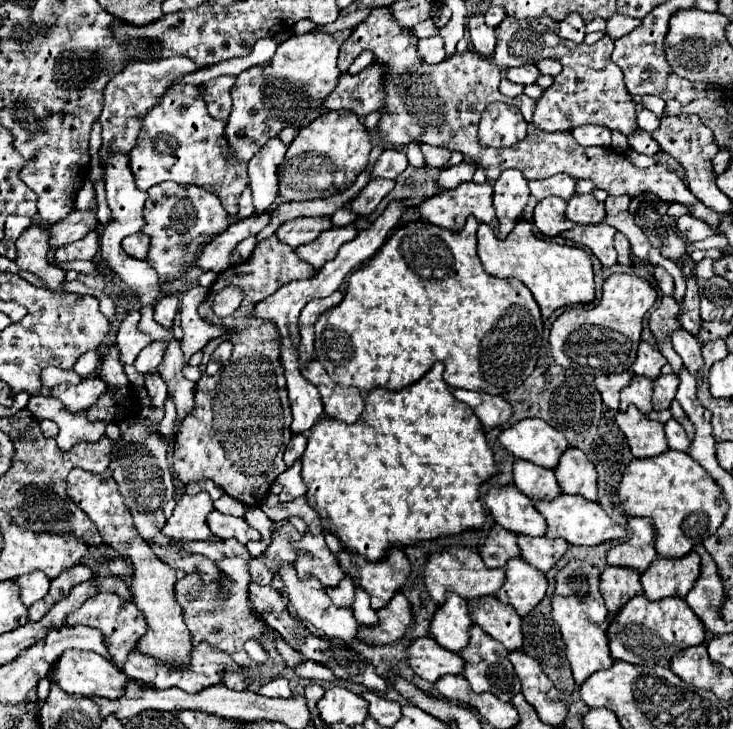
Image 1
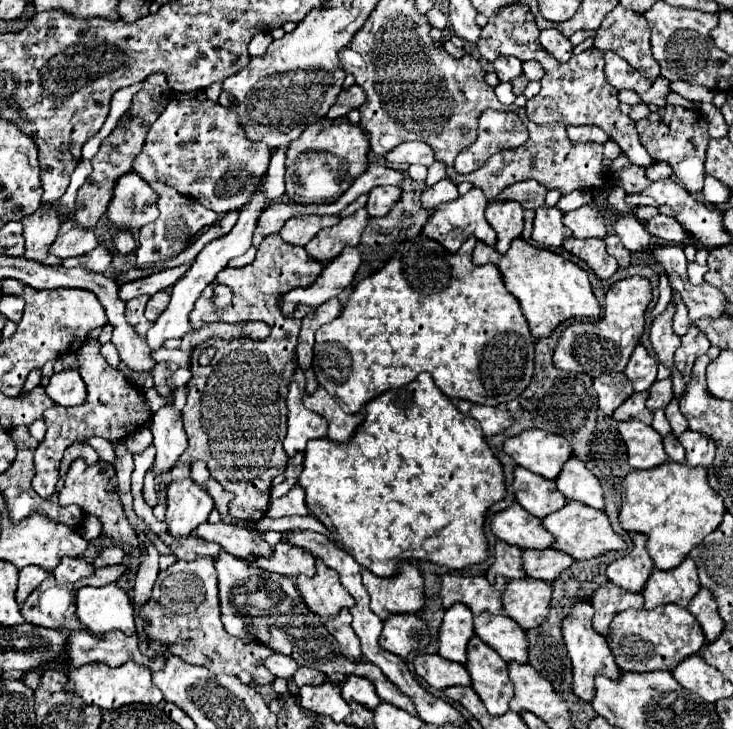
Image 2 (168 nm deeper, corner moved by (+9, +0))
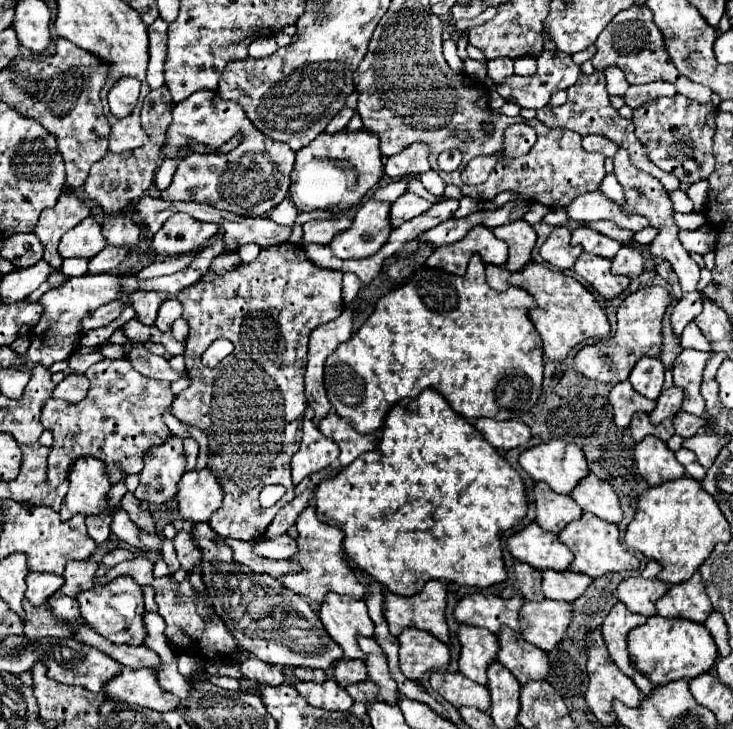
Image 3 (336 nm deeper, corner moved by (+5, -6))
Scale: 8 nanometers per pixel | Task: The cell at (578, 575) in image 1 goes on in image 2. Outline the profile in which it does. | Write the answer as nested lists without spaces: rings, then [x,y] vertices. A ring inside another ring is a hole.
[[[577,600],[573,604],[573,608],[569,608],[569,616],[565,616],[565,620],[561,622],[565,648],[569,652],[571,666],[573,666],[573,694],[577,698],[585,700],[585,702],[589,702],[591,696],[593,696],[593,678],[597,674],[607,676],[607,678],[617,678],[619,676],[619,666],[613,660],[613,654],[609,650],[609,644],[607,644],[605,636],[595,632],[593,626],[591,626],[593,614],[595,614],[595,608],[589,600]]]

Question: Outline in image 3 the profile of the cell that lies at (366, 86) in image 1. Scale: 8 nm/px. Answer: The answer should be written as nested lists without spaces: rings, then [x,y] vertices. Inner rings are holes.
[[[349,108],[339,110],[339,112],[333,116],[333,120],[327,124],[327,130],[325,130],[325,132],[329,132],[329,134],[341,132],[343,128],[347,128],[347,124],[349,124],[349,120],[351,120],[351,116],[353,116],[353,114],[355,114],[355,112],[353,112],[353,110],[349,110]]]

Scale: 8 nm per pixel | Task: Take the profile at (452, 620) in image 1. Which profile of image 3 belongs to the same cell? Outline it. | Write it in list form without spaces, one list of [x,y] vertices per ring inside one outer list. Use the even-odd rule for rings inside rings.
[[[461,626],[459,628],[459,642],[461,642],[461,658],[459,670],[473,682],[485,684],[489,662],[497,658],[497,636],[485,628],[477,626]]]

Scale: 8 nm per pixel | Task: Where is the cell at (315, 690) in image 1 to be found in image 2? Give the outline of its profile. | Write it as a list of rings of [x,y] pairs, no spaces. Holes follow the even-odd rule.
[[[301,666],[301,670],[295,672],[295,676],[293,676],[293,682],[297,684],[297,688],[301,688],[301,686],[305,686],[305,684],[309,684],[309,686],[319,686],[319,684],[323,684],[325,680],[327,680],[327,676],[325,676],[323,672],[319,672],[319,670],[315,670],[315,668],[307,668],[307,666]]]

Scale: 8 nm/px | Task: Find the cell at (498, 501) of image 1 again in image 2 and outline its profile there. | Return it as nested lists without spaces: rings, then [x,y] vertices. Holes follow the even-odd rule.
[[[517,502],[493,516],[491,530],[499,540],[505,540],[517,548],[543,550],[553,542],[553,536],[543,528],[541,520],[525,512],[525,508],[521,508]]]

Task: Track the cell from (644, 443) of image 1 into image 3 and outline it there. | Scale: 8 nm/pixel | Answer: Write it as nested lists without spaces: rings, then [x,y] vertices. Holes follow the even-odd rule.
[[[647,436],[643,442],[635,446],[633,456],[639,474],[649,482],[649,486],[657,486],[661,482],[685,476],[685,468],[675,460],[675,454],[659,438]]]

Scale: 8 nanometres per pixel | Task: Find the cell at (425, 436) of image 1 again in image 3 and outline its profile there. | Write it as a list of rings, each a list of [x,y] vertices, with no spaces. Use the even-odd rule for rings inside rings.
[[[425,390],[415,400],[405,398],[393,406],[393,410],[389,412],[389,416],[385,420],[383,436],[381,436],[377,450],[361,454],[355,462],[351,462],[347,468],[343,468],[341,474],[337,474],[331,480],[323,480],[319,484],[319,488],[315,490],[315,510],[323,522],[333,522],[333,524],[347,528],[343,548],[345,548],[347,558],[357,568],[367,572],[375,582],[383,584],[389,592],[399,594],[399,596],[413,596],[413,594],[421,592],[429,580],[455,582],[461,586],[475,586],[475,588],[489,588],[489,586],[505,582],[507,570],[505,570],[503,552],[501,552],[501,536],[503,536],[503,532],[511,530],[525,518],[527,494],[525,494],[525,484],[523,484],[519,472],[509,466],[509,462],[477,432],[477,428],[473,428],[465,418],[461,418],[457,412],[453,412],[443,396],[435,394],[433,390]]]

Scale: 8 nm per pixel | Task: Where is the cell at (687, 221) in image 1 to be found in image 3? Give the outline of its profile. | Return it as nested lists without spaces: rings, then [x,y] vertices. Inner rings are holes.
[[[645,228],[645,230],[641,230],[641,232],[635,234],[633,244],[635,244],[635,246],[649,246],[655,236],[657,236],[657,230],[655,230],[655,228]]]

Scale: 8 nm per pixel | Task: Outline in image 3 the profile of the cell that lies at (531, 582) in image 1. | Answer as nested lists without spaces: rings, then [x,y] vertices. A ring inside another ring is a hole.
[[[547,598],[545,602],[525,600],[521,608],[521,636],[543,652],[549,652],[565,638],[571,616],[571,604]]]

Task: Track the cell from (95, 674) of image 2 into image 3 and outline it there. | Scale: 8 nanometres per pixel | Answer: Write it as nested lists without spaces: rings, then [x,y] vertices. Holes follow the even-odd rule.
[[[123,668],[121,674],[117,674],[113,680],[105,684],[105,692],[109,698],[119,698],[123,702],[139,704],[157,712],[167,712],[177,708],[177,698],[161,690],[155,670]]]

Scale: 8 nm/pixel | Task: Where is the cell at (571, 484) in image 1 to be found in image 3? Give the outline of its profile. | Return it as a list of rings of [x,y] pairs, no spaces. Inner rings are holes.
[[[589,474],[581,480],[581,484],[571,492],[571,498],[583,508],[583,512],[591,512],[601,520],[611,524],[619,524],[623,520],[623,510],[619,504],[619,496],[605,480]]]

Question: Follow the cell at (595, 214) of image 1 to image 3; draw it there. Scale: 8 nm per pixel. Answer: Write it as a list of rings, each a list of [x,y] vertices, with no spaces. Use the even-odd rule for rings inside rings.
[[[579,226],[579,228],[573,232],[571,246],[581,246],[581,248],[583,248],[585,252],[589,252],[589,254],[595,254],[595,256],[613,260],[613,254],[617,254],[617,250],[619,250],[623,244],[617,242],[617,240],[605,238],[603,234],[597,234],[595,230],[589,230],[589,228],[585,228],[585,226]]]

